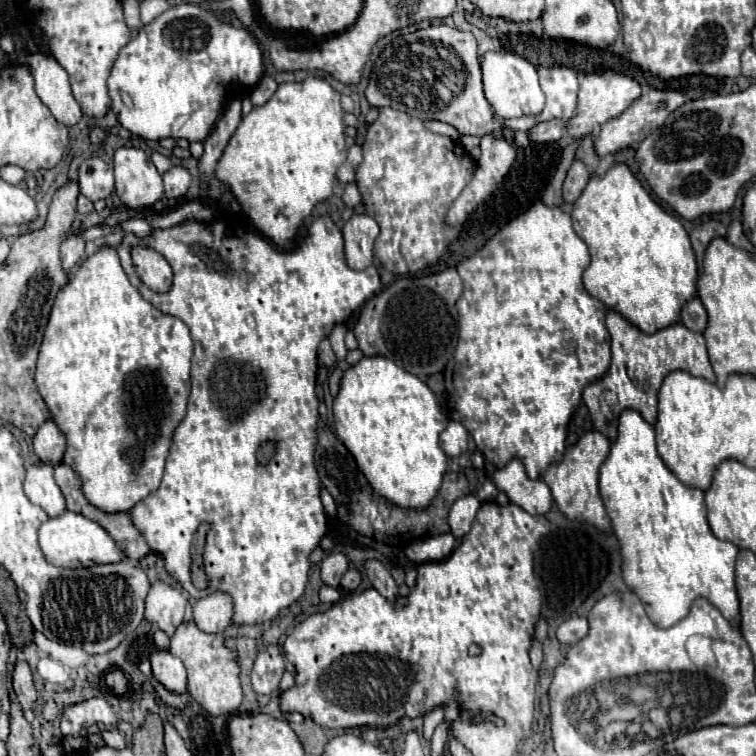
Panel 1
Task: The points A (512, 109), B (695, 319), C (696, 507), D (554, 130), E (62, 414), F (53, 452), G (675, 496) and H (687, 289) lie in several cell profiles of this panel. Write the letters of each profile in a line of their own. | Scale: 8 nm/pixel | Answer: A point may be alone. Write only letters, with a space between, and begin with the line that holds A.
A
B
C G
D
E
F
H

